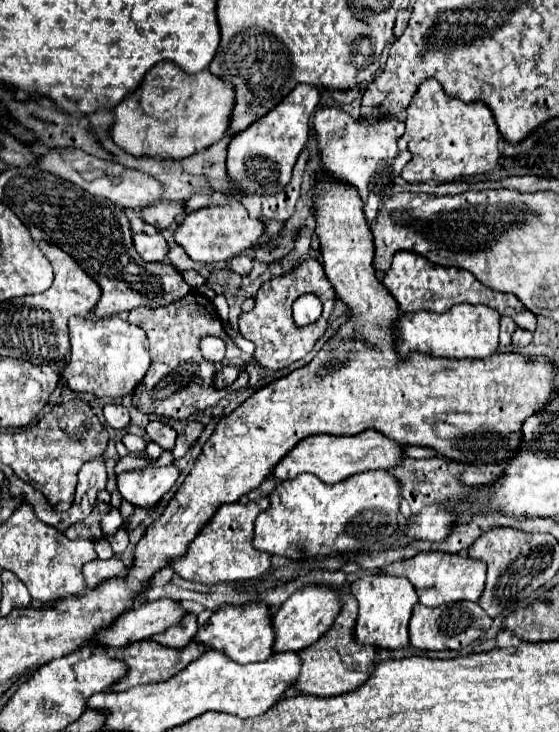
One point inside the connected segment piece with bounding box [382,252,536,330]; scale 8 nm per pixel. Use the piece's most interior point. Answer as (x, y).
(417, 284)

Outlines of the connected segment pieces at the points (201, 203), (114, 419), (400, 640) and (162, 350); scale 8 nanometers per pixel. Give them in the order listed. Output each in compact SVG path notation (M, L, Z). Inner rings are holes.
M192 194L186 202L186 212L184 214L192 212L192 210L198 210L198 208L204 208L210 202L212 202L212 194Z
M106 404L104 418L112 428L118 428L118 430L126 428L130 422L130 414L128 414L126 406L122 406L122 404Z
M366 574L352 582L352 596L360 604L360 614L356 620L356 640L362 644L374 644L380 648L402 648L408 644L408 622L412 606L418 602L418 594L410 580L400 576L376 576Z
M190 292L188 296L164 306L164 308L136 308L128 314L128 322L140 326L148 340L152 352L152 366L140 384L140 394L136 390L136 408L146 414L160 414L166 418L186 420L198 410L206 410L216 406L222 398L230 392L240 390L248 382L248 374L242 372L240 378L224 388L214 388L214 372L226 364L240 364L236 362L236 344L224 332L222 320L214 308L214 304L200 292ZM200 336L218 336L226 344L226 356L222 362L208 362L200 354ZM194 386L194 390L192 390Z

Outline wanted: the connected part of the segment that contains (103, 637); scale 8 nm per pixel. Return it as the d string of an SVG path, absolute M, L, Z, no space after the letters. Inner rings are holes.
M160 598L146 604L136 604L132 610L124 612L112 626L102 630L92 644L122 648L132 642L152 638L158 632L168 630L188 614L180 602L172 598Z

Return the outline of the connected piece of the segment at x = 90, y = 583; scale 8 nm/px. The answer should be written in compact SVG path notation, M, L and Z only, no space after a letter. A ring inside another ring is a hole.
M110 558L110 560L92 560L86 562L84 568L84 580L88 588L96 588L100 582L108 580L108 578L118 578L118 576L126 576L126 566L118 560L118 558Z

